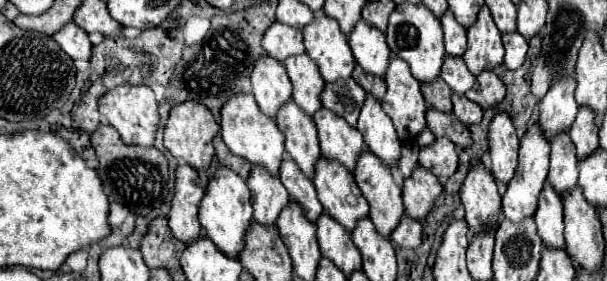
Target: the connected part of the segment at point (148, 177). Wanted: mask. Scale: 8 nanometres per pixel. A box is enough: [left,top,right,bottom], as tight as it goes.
[91,124,169,216]

